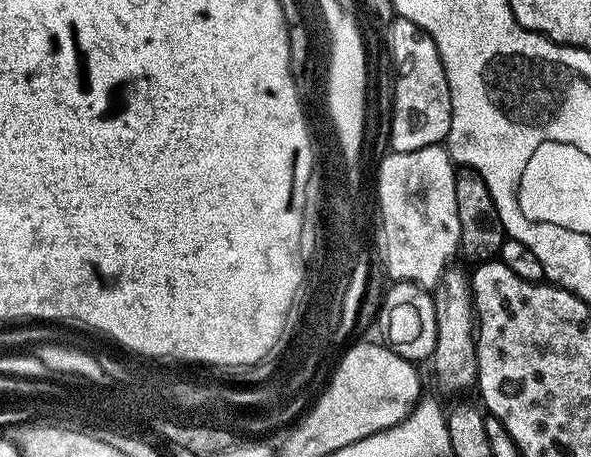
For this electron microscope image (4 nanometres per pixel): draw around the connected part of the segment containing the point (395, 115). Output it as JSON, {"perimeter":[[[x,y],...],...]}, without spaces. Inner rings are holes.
{"perimeter":[[[401,17],[391,18],[390,21],[386,43],[394,58],[394,110],[390,115],[393,124],[388,133],[389,150],[415,151],[439,146],[452,125],[452,97],[440,53],[432,37],[412,21]]]}

